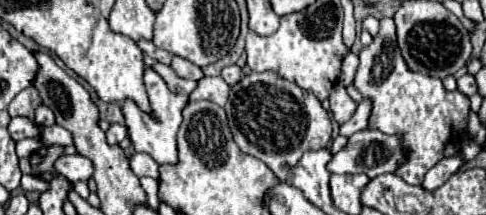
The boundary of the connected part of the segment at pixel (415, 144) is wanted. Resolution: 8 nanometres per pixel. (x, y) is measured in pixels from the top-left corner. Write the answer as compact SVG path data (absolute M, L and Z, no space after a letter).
M392 17L380 19L378 35L374 35L370 45L362 47L354 87L364 99L372 101L368 127L400 137L404 163L398 165L396 175L410 185L422 185L426 171L444 157L446 143L468 131L468 97L460 91L446 91L438 77L416 73L406 65L396 43L396 25Z

